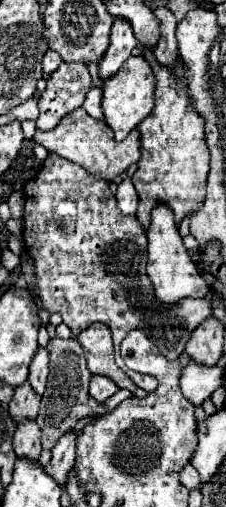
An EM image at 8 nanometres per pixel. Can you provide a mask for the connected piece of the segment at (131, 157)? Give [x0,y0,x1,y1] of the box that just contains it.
[34,107,140,181]

